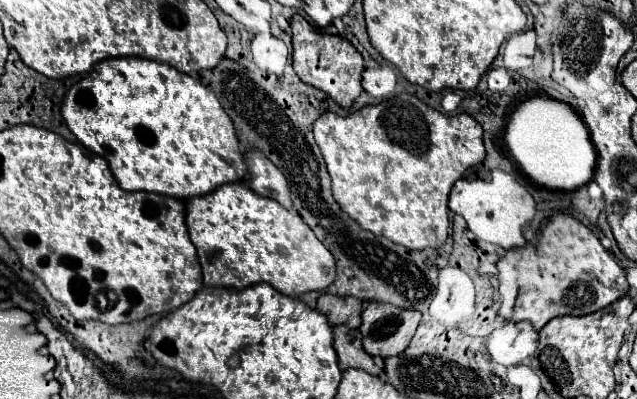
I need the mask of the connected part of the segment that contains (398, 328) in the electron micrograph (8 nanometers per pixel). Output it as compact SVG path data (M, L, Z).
M364 302L362 310L362 344L372 356L398 356L402 354L420 322L420 312L400 310L384 302Z

